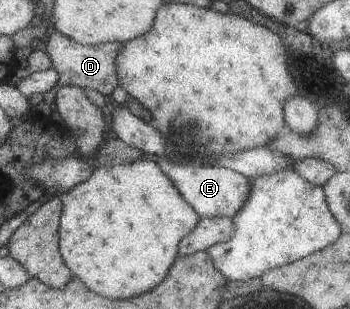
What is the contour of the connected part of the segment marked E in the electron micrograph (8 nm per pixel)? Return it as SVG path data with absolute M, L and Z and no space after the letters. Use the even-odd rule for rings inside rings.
M141 153L142 160L155 161L160 167L170 183L176 187L176 191L192 211L199 218L210 218L215 216L226 216L232 218L232 215L240 209L248 195L248 178L240 173L230 171L230 169L218 168L214 166L182 165L165 160L155 153Z

